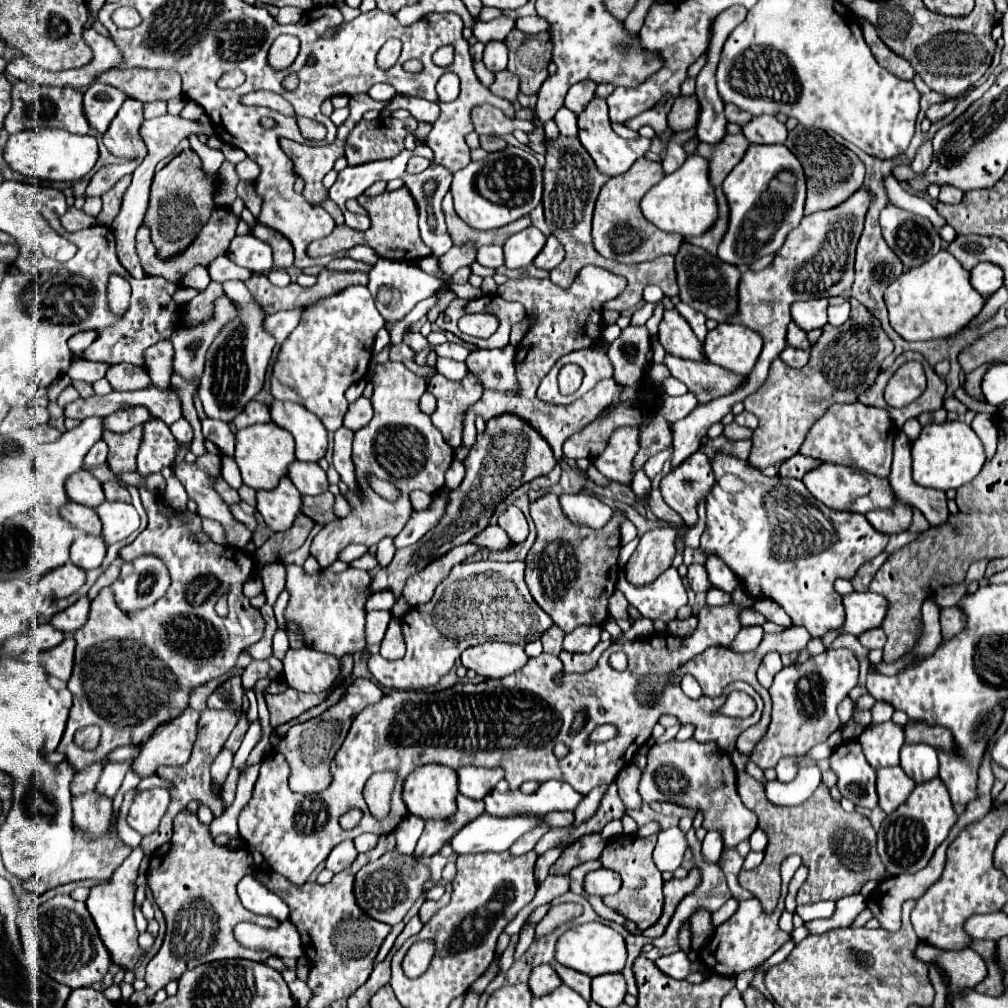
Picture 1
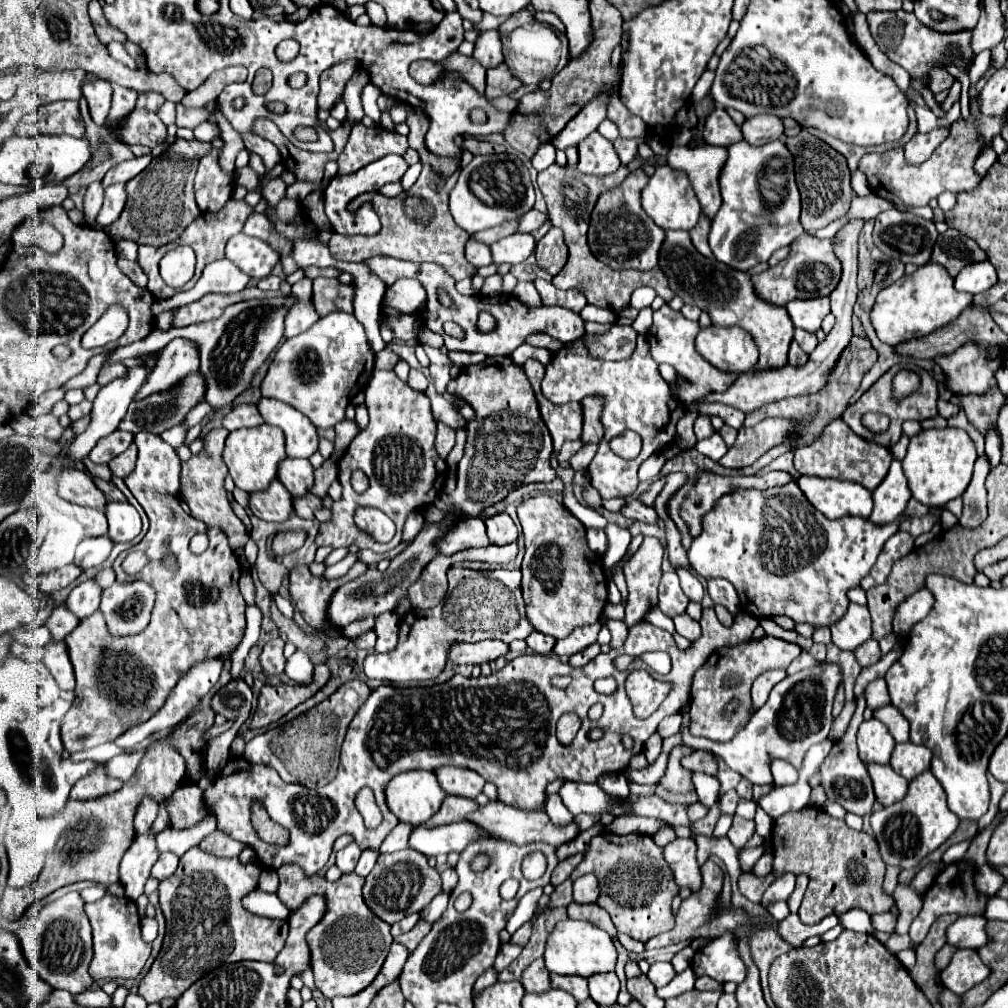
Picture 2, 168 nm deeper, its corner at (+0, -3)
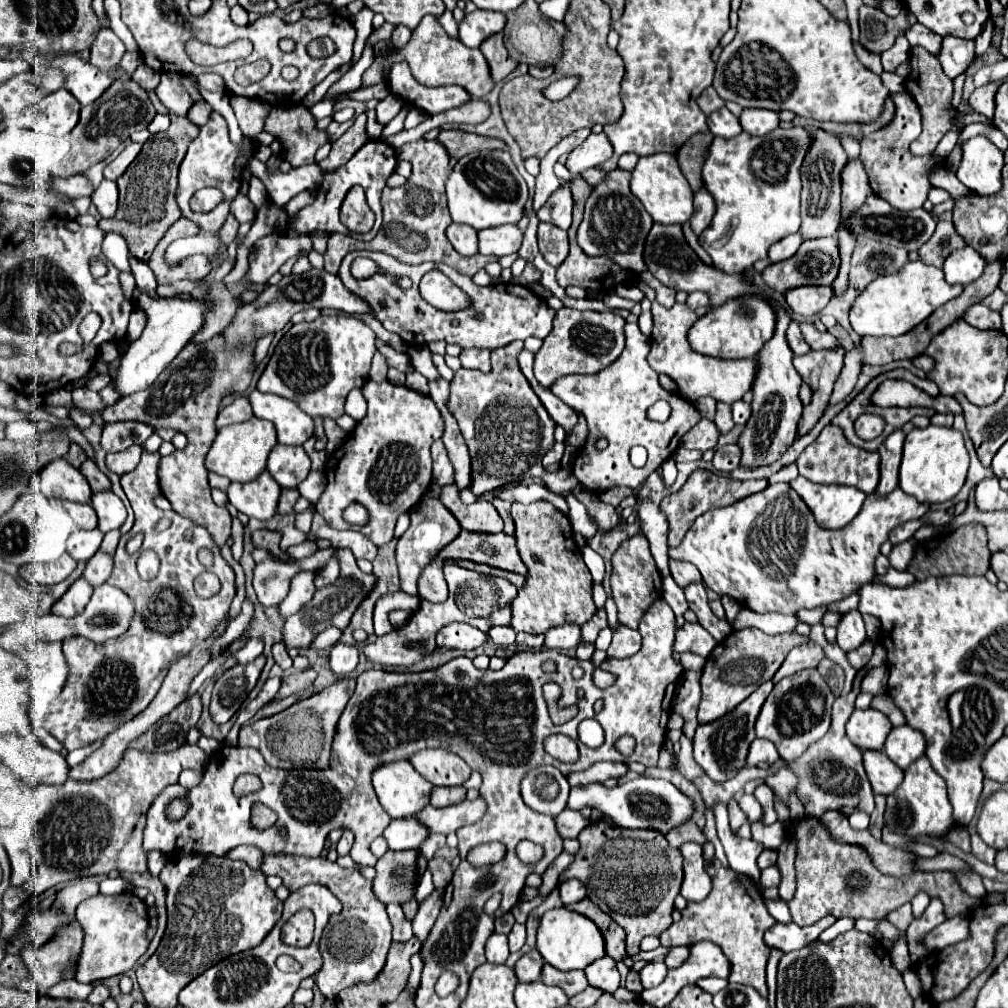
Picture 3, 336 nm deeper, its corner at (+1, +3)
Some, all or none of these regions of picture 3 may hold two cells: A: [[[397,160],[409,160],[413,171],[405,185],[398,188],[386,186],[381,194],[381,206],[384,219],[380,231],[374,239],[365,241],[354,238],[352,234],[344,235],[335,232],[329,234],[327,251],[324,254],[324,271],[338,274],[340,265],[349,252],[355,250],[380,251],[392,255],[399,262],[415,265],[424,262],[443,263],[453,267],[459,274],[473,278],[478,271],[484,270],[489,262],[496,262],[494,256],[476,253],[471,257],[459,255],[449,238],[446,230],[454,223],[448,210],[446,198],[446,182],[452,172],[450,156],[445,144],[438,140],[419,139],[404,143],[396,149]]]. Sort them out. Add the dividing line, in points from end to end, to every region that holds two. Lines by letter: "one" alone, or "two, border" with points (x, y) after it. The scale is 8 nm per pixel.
A: one

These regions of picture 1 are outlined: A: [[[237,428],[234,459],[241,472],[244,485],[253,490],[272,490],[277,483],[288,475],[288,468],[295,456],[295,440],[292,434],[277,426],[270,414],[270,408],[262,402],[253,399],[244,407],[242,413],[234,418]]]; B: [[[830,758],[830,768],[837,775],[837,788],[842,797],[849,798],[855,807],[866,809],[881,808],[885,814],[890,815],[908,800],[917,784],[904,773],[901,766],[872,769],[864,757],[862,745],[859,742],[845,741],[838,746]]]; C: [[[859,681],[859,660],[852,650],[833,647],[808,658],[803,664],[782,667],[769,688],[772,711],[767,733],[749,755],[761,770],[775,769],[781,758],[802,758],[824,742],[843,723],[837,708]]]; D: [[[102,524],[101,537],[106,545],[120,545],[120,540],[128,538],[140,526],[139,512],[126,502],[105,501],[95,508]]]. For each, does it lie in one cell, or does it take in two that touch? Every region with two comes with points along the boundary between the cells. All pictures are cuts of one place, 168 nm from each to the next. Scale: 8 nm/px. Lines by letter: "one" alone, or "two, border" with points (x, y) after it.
A: two, border (271, 421), (254, 423), (241, 427), (238, 430)
B: two, border (875, 770), (874, 785), (879, 806)
C: one
D: one

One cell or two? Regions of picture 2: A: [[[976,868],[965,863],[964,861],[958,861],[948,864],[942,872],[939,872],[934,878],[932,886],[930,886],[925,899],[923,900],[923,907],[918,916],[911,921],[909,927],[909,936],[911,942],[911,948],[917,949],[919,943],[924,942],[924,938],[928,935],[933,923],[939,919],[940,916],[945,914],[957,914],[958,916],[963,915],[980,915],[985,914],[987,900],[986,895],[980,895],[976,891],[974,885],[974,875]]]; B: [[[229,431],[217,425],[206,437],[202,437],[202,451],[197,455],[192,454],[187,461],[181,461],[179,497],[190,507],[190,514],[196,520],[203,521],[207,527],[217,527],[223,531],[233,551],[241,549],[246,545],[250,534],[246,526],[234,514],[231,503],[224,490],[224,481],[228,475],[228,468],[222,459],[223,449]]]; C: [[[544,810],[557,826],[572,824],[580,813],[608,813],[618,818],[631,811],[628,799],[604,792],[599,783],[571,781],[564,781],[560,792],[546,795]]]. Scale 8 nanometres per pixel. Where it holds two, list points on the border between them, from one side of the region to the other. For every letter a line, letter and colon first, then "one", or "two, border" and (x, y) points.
A: one
B: one
C: two, border (559, 792), (558, 794), (564, 806), (574, 816)

